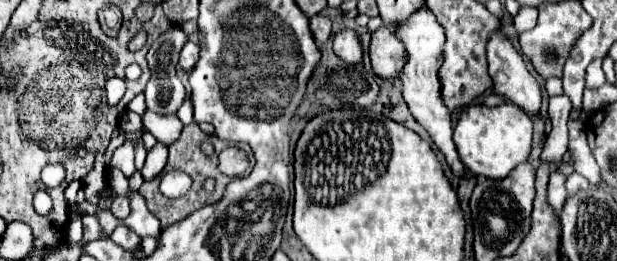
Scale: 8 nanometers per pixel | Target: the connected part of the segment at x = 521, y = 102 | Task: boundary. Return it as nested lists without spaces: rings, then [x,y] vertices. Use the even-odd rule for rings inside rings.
[[[500,31],[498,35],[494,33],[490,37],[490,41],[488,41],[488,69],[490,69],[490,77],[494,81],[494,91],[498,95],[504,95],[508,101],[512,101],[514,105],[522,107],[528,115],[538,115],[540,113],[542,89],[540,89],[538,81],[526,69],[526,63],[522,61],[520,53],[512,47],[512,43],[508,41],[504,31]]]

